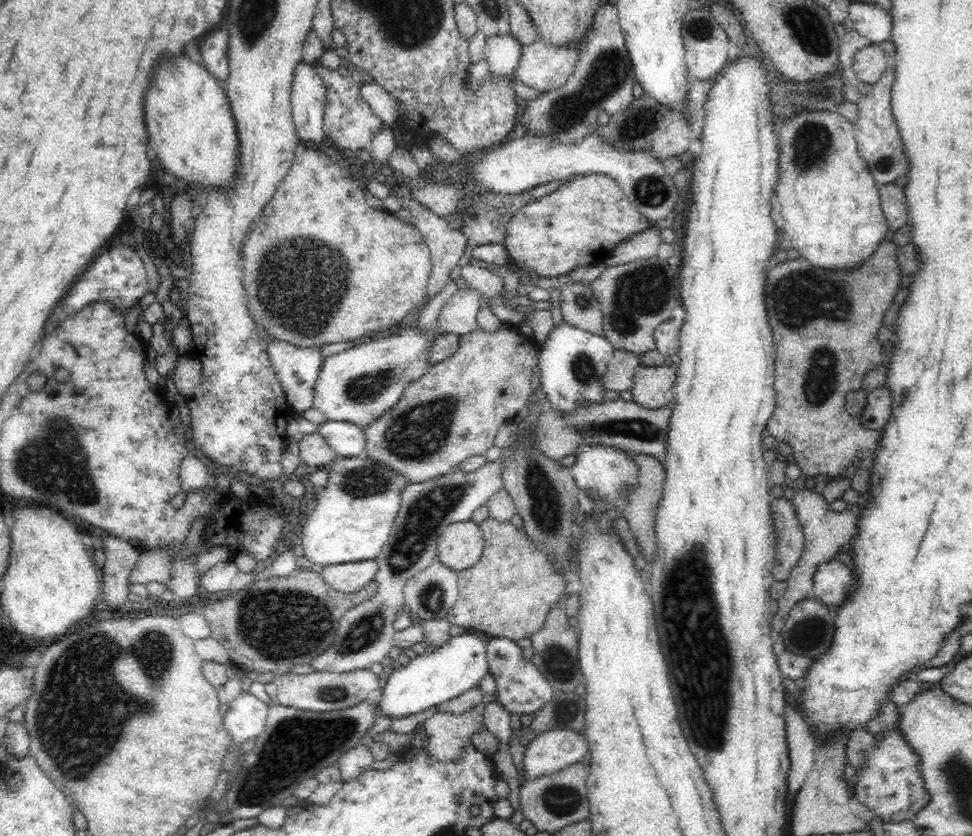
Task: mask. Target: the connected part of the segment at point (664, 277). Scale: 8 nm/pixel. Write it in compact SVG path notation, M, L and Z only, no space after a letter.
M656 254L652 258L606 267L604 272L589 284L603 315L604 335L614 350L624 350L636 356L655 350L652 338L656 328L671 319L672 309L680 304L677 272L677 268L670 267L667 260L661 259Z

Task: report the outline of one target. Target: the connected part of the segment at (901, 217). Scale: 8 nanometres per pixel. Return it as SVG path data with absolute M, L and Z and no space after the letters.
M893 183L882 185L878 189L878 197L880 197L882 215L886 219L886 227L888 227L890 232L895 233L908 223L906 199L904 199L902 187Z

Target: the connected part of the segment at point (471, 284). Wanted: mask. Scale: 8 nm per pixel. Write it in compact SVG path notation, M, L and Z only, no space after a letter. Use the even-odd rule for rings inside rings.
M468 264L461 268L460 278L466 282L467 288L478 291L483 301L497 301L503 292L502 279L482 267Z

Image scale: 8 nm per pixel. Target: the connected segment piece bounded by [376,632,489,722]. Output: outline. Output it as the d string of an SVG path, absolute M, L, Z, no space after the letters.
M475 632L453 636L444 646L411 659L406 667L397 666L388 676L384 688L377 693L376 716L388 717L391 722L417 715L423 717L435 711L438 705L474 689L489 672L486 641Z

